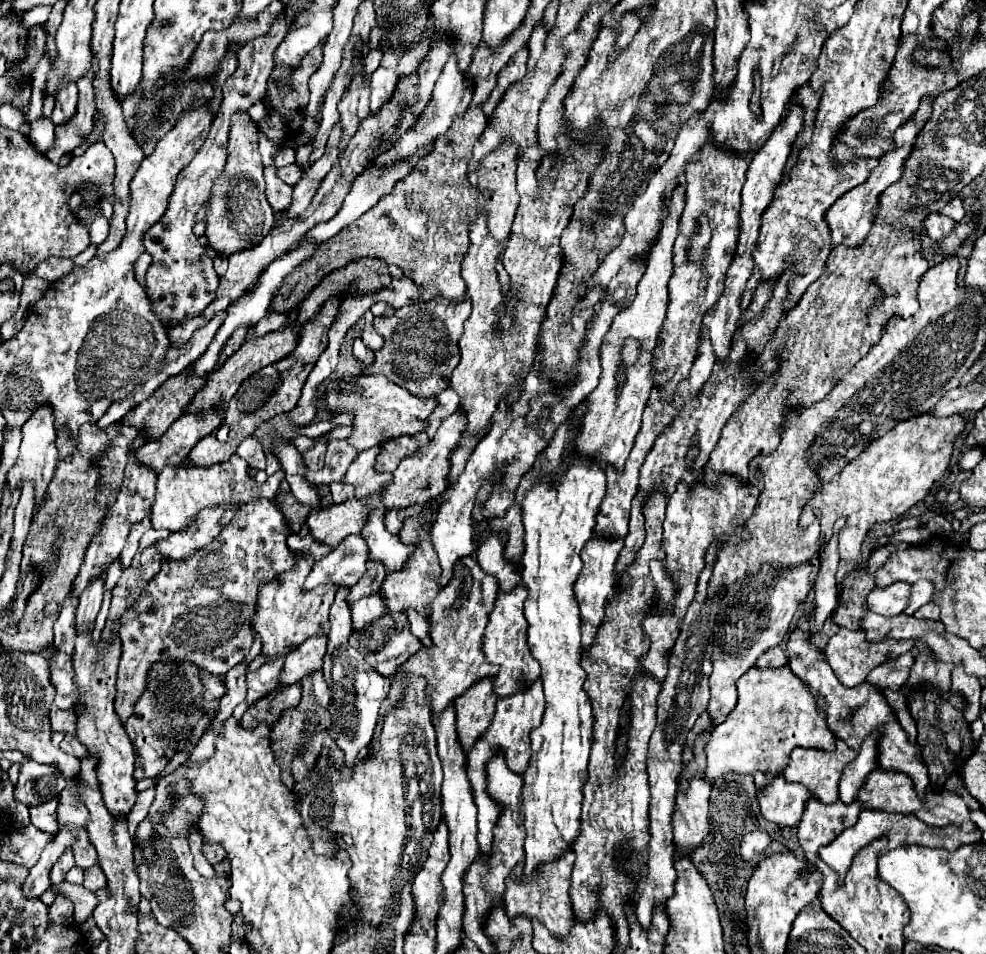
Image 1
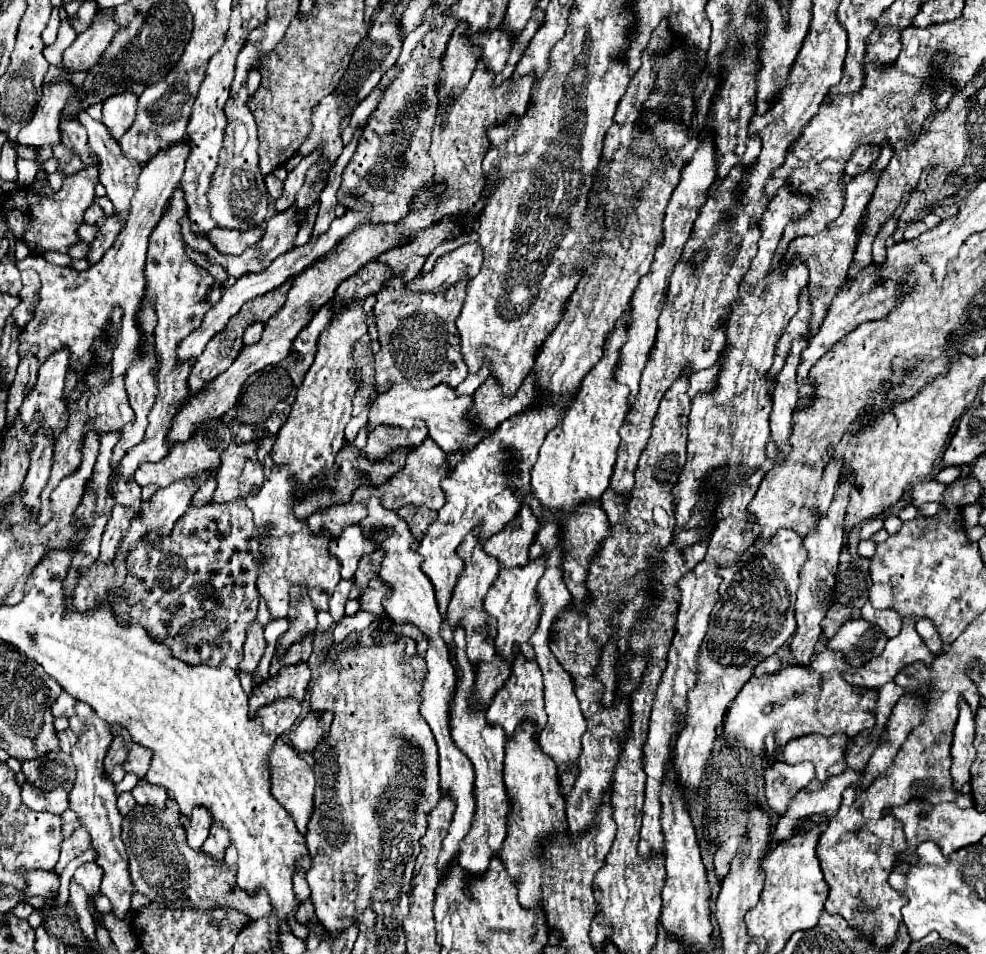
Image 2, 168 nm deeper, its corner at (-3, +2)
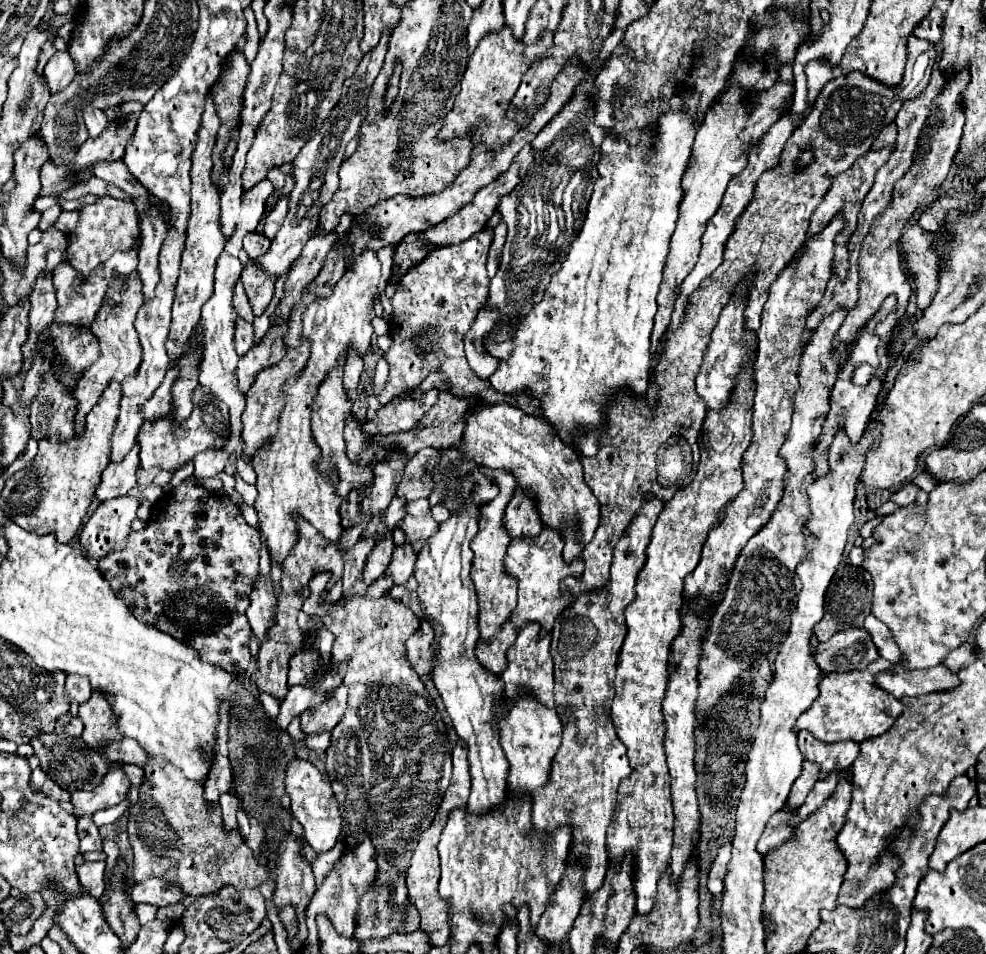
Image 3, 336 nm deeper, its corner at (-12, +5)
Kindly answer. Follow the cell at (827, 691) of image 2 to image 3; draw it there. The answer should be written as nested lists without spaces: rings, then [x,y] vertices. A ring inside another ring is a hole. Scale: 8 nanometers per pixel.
[[[878,658],[866,670],[852,670],[842,674],[826,672],[822,676],[818,700],[812,704],[812,708],[808,708],[808,712],[798,718],[796,730],[808,730],[824,742],[864,742],[866,738],[876,738],[888,732],[894,718],[902,714],[902,704],[890,692],[884,692],[874,684],[874,674],[888,668],[890,664],[884,658]]]

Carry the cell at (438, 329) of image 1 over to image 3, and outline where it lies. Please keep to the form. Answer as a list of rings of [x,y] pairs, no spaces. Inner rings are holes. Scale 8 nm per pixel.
[[[482,230],[462,244],[436,248],[422,260],[422,264],[416,264],[416,268],[410,268],[408,274],[398,280],[396,292],[392,296],[392,306],[394,306],[394,312],[390,318],[392,346],[384,354],[384,360],[390,366],[390,376],[382,394],[378,396],[380,404],[388,404],[392,398],[406,392],[406,386],[418,386],[432,372],[444,372],[448,380],[452,382],[452,392],[456,396],[458,392],[460,396],[462,394],[478,396],[480,392],[490,388],[490,382],[480,380],[468,366],[468,360],[464,356],[464,344],[462,344],[464,334],[470,330],[470,326],[476,320],[480,304],[484,304],[484,300],[488,298],[490,280],[486,276],[486,256],[488,256],[490,242],[492,242],[492,230]]]

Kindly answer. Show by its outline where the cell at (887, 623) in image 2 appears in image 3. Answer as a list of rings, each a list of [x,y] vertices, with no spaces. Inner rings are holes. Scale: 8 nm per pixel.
[[[866,616],[864,628],[870,632],[880,656],[894,664],[900,658],[900,648],[896,648],[896,640],[892,640],[892,632],[888,632],[888,626],[876,620],[876,616]]]

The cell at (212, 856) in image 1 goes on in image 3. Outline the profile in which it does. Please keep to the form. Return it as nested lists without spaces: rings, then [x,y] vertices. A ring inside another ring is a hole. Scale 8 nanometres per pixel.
[[[222,794],[220,796],[220,810],[222,810],[222,818],[224,818],[224,828],[226,830],[238,830],[238,822],[236,822],[236,804],[234,804],[234,796]]]

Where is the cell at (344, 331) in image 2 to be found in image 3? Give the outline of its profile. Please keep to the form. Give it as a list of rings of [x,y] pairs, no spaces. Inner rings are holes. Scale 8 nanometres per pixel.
[[[364,250],[346,270],[346,274],[336,282],[334,294],[310,304],[304,312],[302,334],[308,334],[312,340],[310,360],[296,384],[286,382],[282,386],[282,392],[286,394],[286,406],[280,414],[280,428],[276,438],[272,440],[272,444],[264,446],[252,456],[252,466],[258,476],[258,498],[254,502],[254,508],[260,520],[260,528],[266,534],[266,546],[272,564],[282,564],[284,556],[288,556],[288,552],[296,546],[296,540],[300,538],[296,518],[304,518],[306,522],[310,522],[326,540],[336,544],[340,542],[344,528],[338,516],[338,508],[342,504],[342,496],[336,492],[338,472],[336,468],[328,472],[320,470],[322,452],[312,436],[310,412],[320,382],[324,382],[324,376],[328,376],[328,372],[336,368],[340,356],[348,354],[350,350],[358,352],[358,356],[368,354],[374,332],[372,308],[376,302],[380,276],[382,272],[376,252]]]

